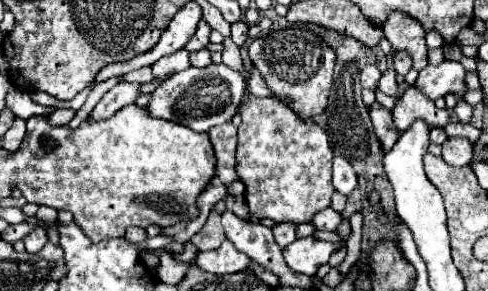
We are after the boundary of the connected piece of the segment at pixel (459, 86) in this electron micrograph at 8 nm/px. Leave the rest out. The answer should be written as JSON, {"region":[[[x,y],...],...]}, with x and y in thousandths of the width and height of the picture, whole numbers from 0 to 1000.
{"region":[[[910,210],[902,223],[877,223],[861,244],[852,292],[865,306],[873,333],[885,347],[898,333],[910,333],[918,320],[930,320],[939,354],[934,375],[943,381],[943,416],[959,423],[967,402],[967,368],[951,347],[951,320],[959,313],[955,299],[955,244],[943,216],[934,210]]]}

